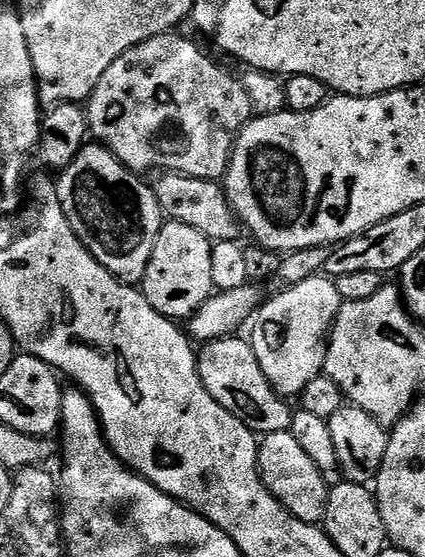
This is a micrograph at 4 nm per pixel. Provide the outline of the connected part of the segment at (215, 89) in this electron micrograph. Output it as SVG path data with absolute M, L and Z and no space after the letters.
M172 32L161 36L153 36L133 48L129 48L121 56L117 56L117 60L113 60L113 64L109 64L105 76L101 76L97 88L91 93L90 99L86 103L85 109L90 137L98 145L106 146L113 152L113 156L117 156L117 160L121 160L130 170L136 172L144 172L143 170L155 170L154 172L176 170L179 174L188 174L194 178L222 179L223 175L227 173L231 150L235 147L235 137L251 121L253 111L249 100L249 92L245 92L242 81L236 75L234 78L229 71L222 70L201 47L202 45L190 42L188 38L180 38L178 33Z

